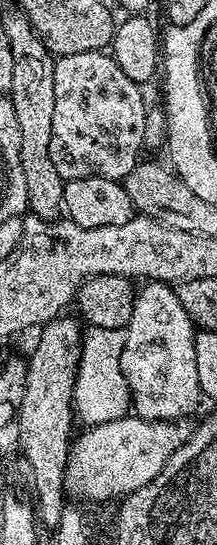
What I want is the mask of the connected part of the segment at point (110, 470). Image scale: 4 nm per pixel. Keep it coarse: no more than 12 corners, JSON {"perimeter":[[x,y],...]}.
{"perimeter":[[138,416],[71,443],[66,493],[122,500],[189,437]]}

